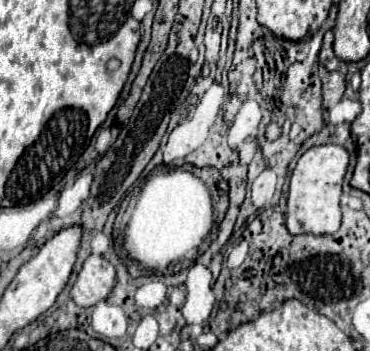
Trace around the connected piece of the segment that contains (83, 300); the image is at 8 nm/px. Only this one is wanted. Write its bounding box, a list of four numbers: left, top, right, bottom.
[70,255,116,307]

